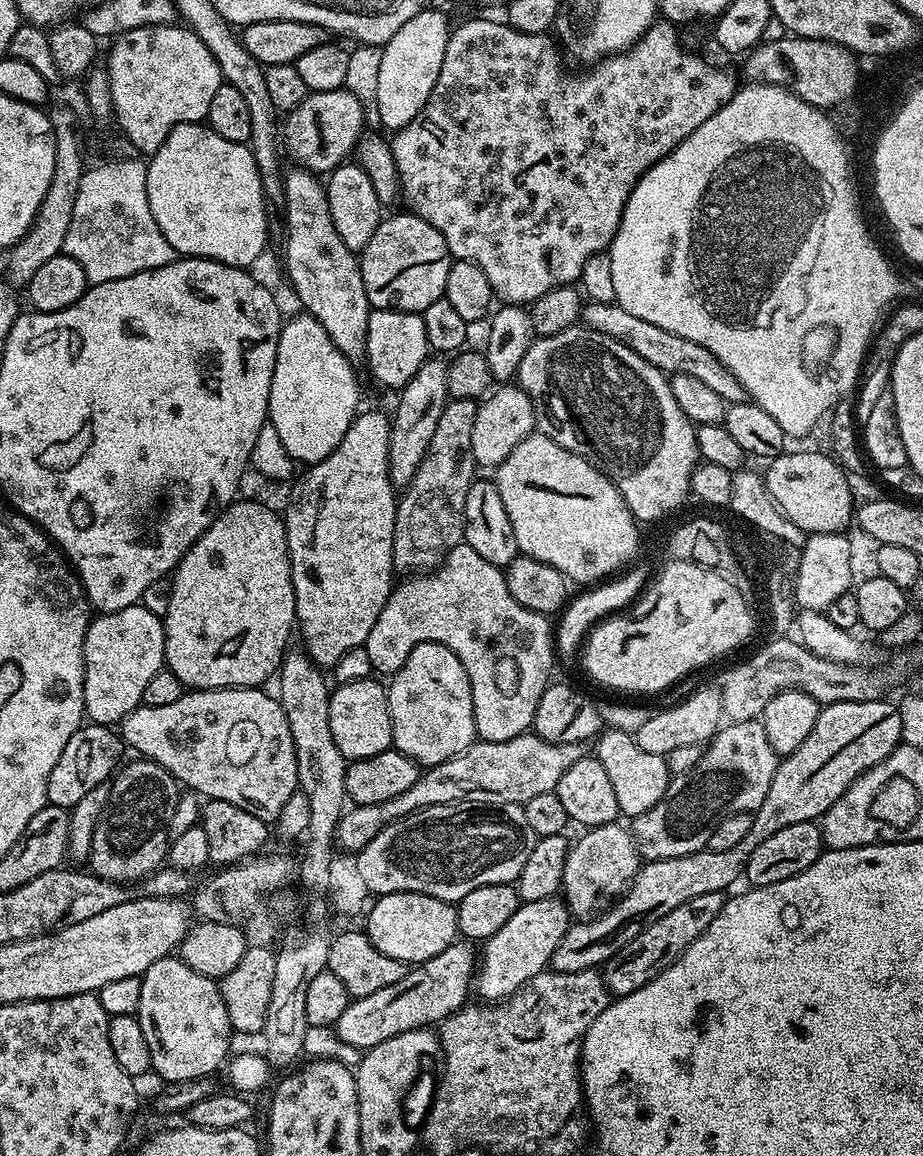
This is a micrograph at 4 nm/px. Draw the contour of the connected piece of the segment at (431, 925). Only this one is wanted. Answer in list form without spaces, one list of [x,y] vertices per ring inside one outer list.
[[[399,892],[381,896],[375,902],[377,904],[372,909],[370,909],[371,907],[367,909],[369,912],[366,931],[370,942],[374,942],[374,946],[378,946],[378,950],[382,950],[382,954],[387,954],[390,958],[398,958],[406,965],[415,966],[424,964],[430,958],[442,954],[442,950],[446,950],[446,946],[457,943],[456,909],[449,901],[439,900],[421,892]]]

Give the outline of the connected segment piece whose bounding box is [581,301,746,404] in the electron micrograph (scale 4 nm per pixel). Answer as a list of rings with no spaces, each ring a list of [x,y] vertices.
[[[614,302],[585,303],[581,309],[581,321],[585,327],[614,338],[614,342],[622,342],[622,346],[634,350],[638,358],[650,362],[650,366],[654,366],[658,371],[665,374],[690,374],[690,378],[698,378],[706,386],[713,388],[728,404],[745,403],[746,393],[738,378],[734,378],[731,370],[717,356],[710,354],[704,346],[691,340],[691,337],[670,334],[670,330],[662,330],[662,326],[653,326],[651,322],[643,321],[642,318],[622,310],[620,305]]]

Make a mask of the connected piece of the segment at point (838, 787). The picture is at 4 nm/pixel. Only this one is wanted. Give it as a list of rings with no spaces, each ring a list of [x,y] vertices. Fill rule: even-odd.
[[[888,698],[879,700],[855,700],[854,702],[834,702],[823,705],[814,722],[814,730],[806,734],[802,746],[794,750],[788,756],[783,757],[777,763],[774,782],[770,782],[770,790],[766,790],[766,798],[762,806],[758,806],[752,817],[752,825],[746,833],[746,838],[738,842],[738,846],[730,846],[730,850],[714,850],[686,854],[678,858],[666,858],[665,860],[649,860],[641,863],[640,871],[632,880],[628,891],[615,901],[607,910],[591,917],[581,919],[569,927],[568,933],[562,938],[562,942],[554,950],[552,963],[553,972],[577,972],[587,968],[599,969],[607,964],[608,959],[616,953],[628,940],[632,940],[639,934],[641,928],[658,922],[662,914],[670,914],[674,906],[682,906],[682,902],[690,902],[690,898],[698,898],[698,894],[710,894],[711,892],[724,892],[735,882],[736,879],[745,875],[750,854],[754,854],[755,848],[766,842],[770,834],[782,830],[786,826],[794,826],[794,822],[816,822],[823,816],[838,798],[863,772],[870,770],[882,762],[902,743],[902,714],[895,703],[891,704]]]

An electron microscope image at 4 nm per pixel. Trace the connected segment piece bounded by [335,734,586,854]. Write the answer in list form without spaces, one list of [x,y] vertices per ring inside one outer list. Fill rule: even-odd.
[[[523,734],[504,742],[480,740],[462,754],[446,758],[446,762],[425,767],[418,782],[414,782],[410,790],[398,794],[398,798],[390,798],[390,802],[381,804],[349,807],[337,823],[335,847],[348,854],[360,852],[370,842],[370,838],[374,838],[374,834],[383,830],[385,824],[392,824],[403,816],[430,806],[457,804],[460,800],[476,802],[481,798],[494,798],[497,804],[523,806],[537,794],[556,791],[562,774],[566,774],[566,770],[570,770],[570,766],[574,766],[574,762],[578,762],[584,755],[584,744],[555,744],[535,734]]]

